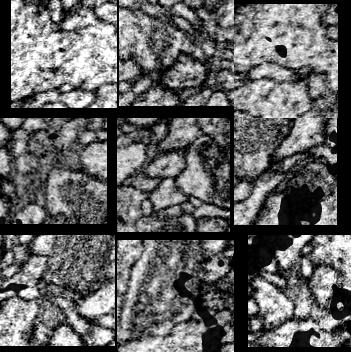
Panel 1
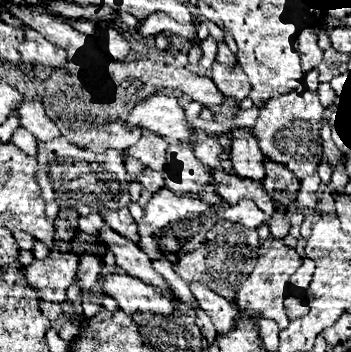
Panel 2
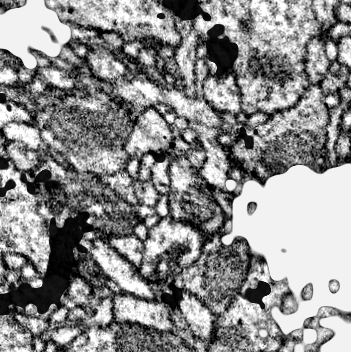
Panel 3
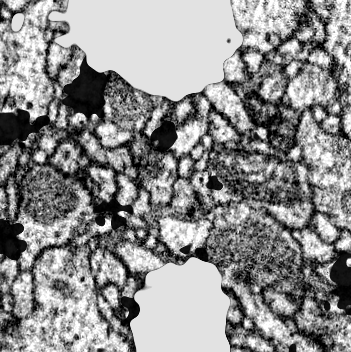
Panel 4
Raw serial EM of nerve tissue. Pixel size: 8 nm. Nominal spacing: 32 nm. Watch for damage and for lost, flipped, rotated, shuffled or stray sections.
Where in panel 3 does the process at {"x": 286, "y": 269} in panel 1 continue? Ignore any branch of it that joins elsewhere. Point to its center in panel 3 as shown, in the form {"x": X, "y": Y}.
{"x": 156, "y": 315}

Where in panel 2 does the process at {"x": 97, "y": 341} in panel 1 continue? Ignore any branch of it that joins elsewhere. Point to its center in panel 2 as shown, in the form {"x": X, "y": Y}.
{"x": 23, "y": 140}

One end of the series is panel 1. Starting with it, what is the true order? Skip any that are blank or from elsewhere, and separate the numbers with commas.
1, 2, 4, 3

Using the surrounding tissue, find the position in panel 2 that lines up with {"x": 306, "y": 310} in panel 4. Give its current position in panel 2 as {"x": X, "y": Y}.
{"x": 16, "y": 46}

